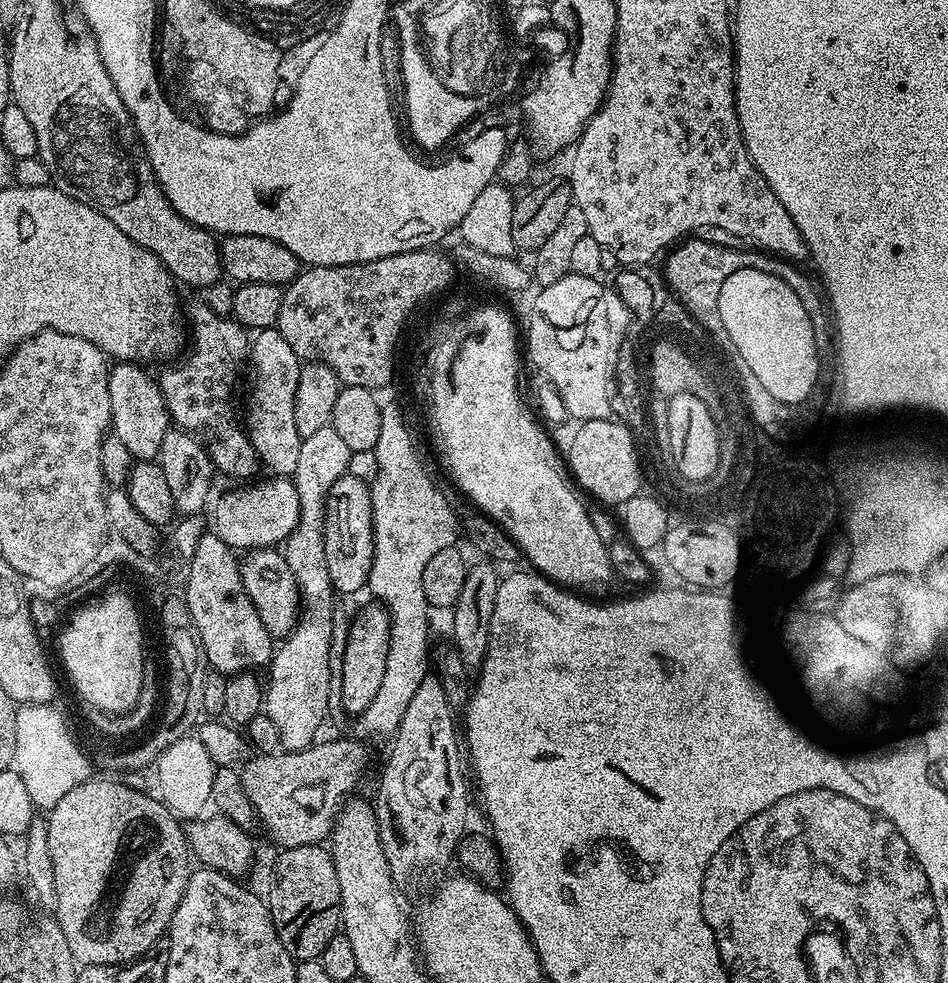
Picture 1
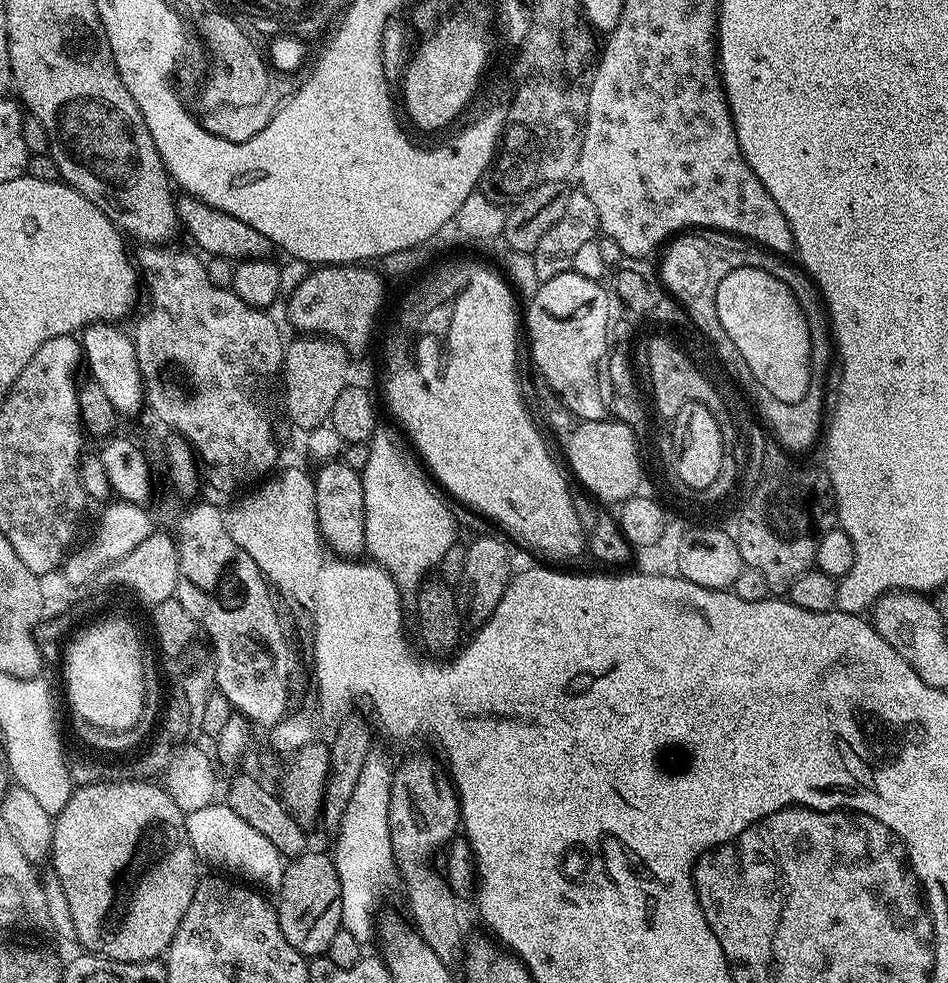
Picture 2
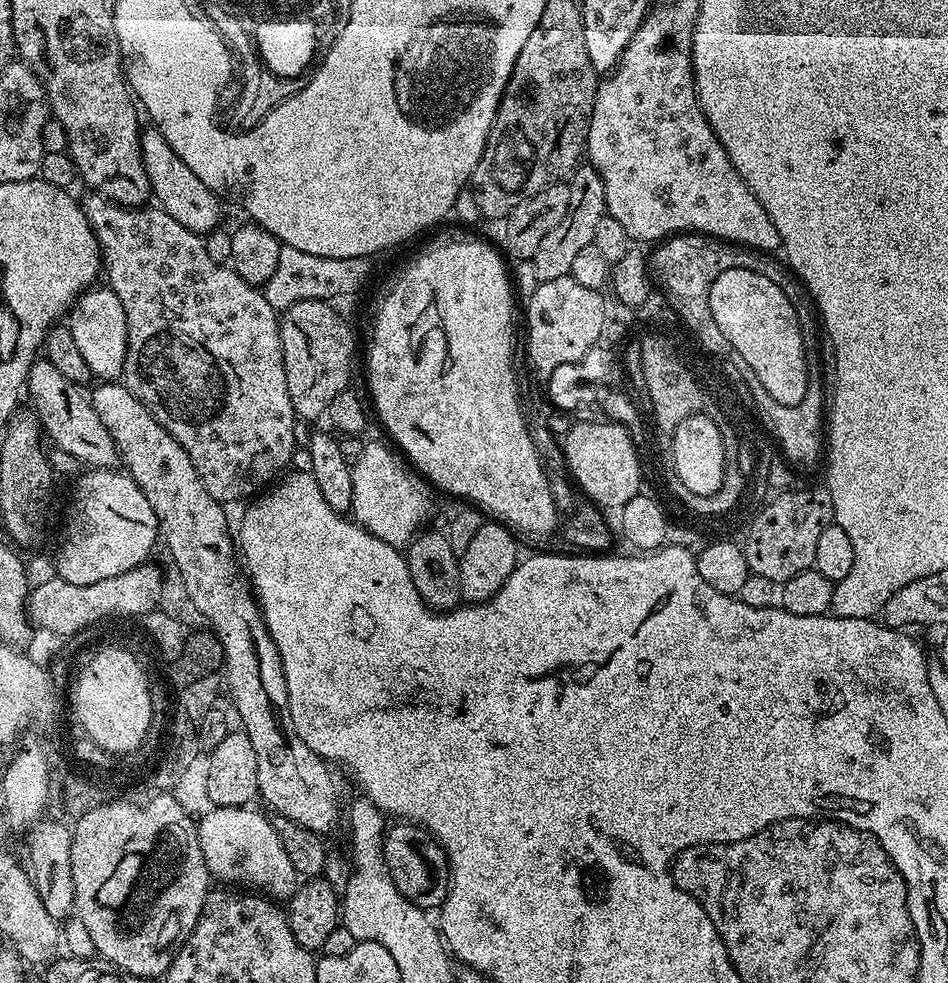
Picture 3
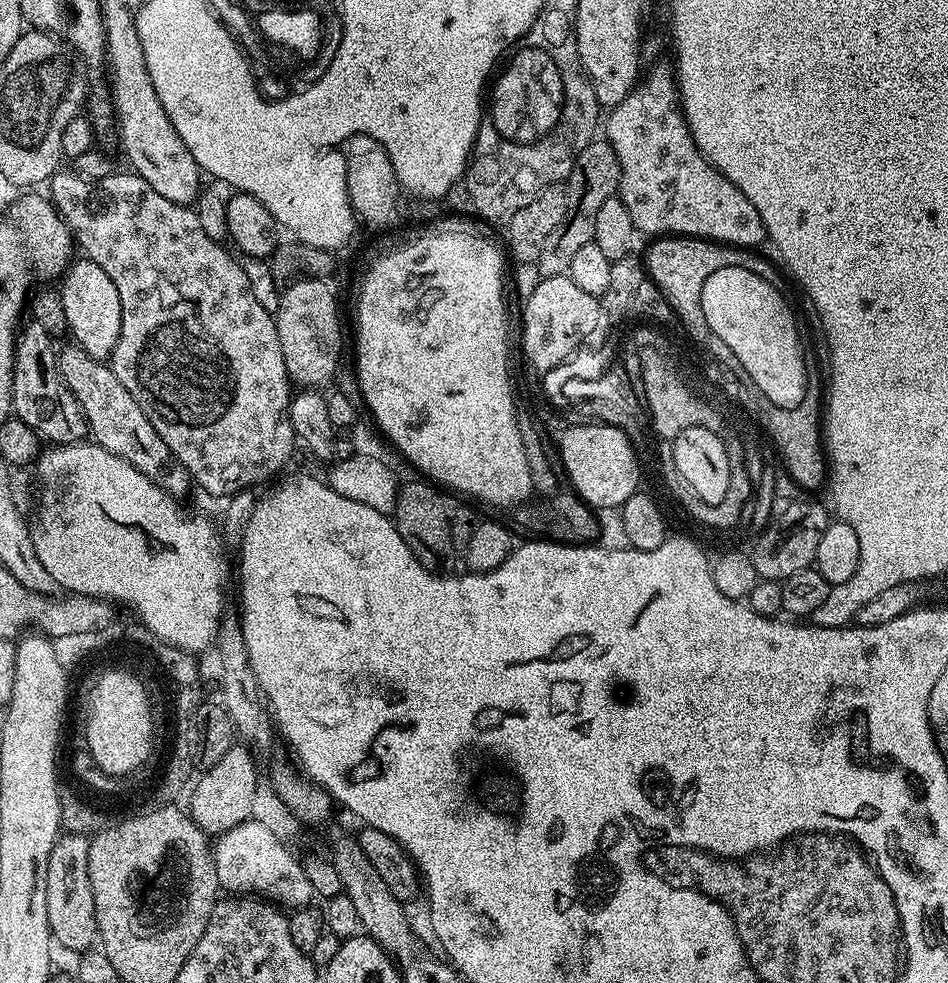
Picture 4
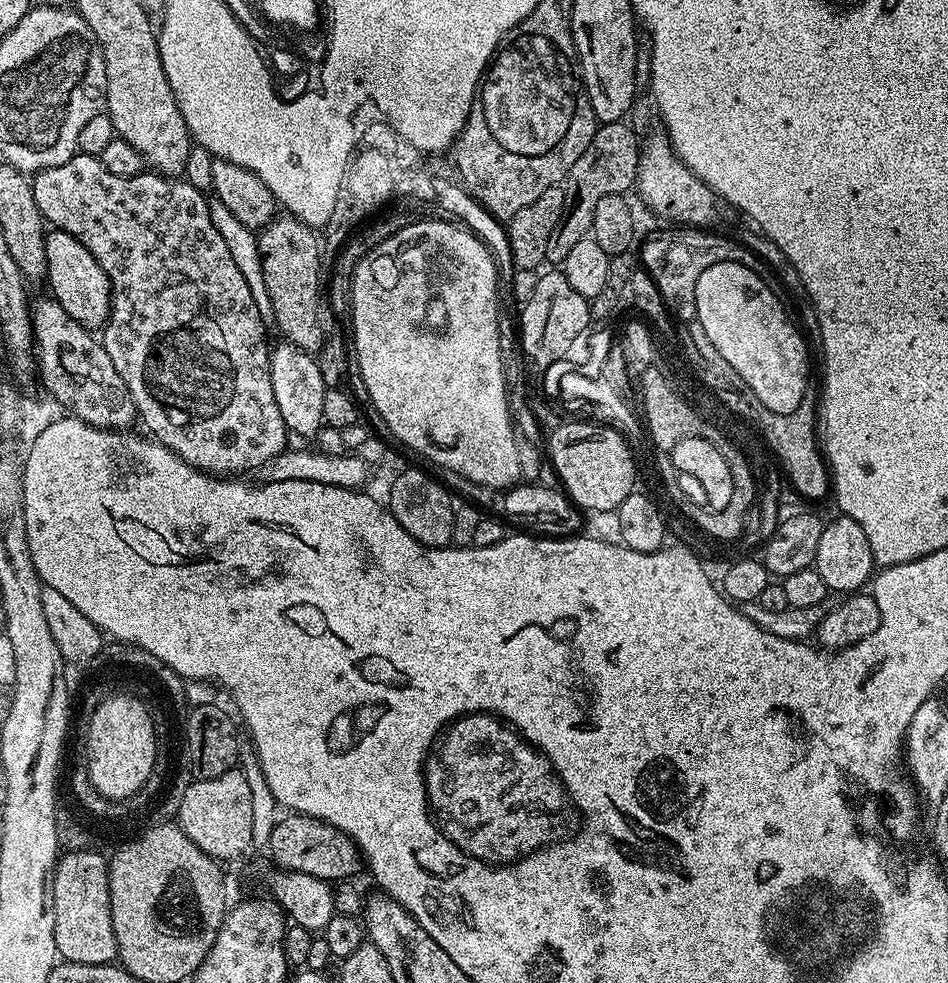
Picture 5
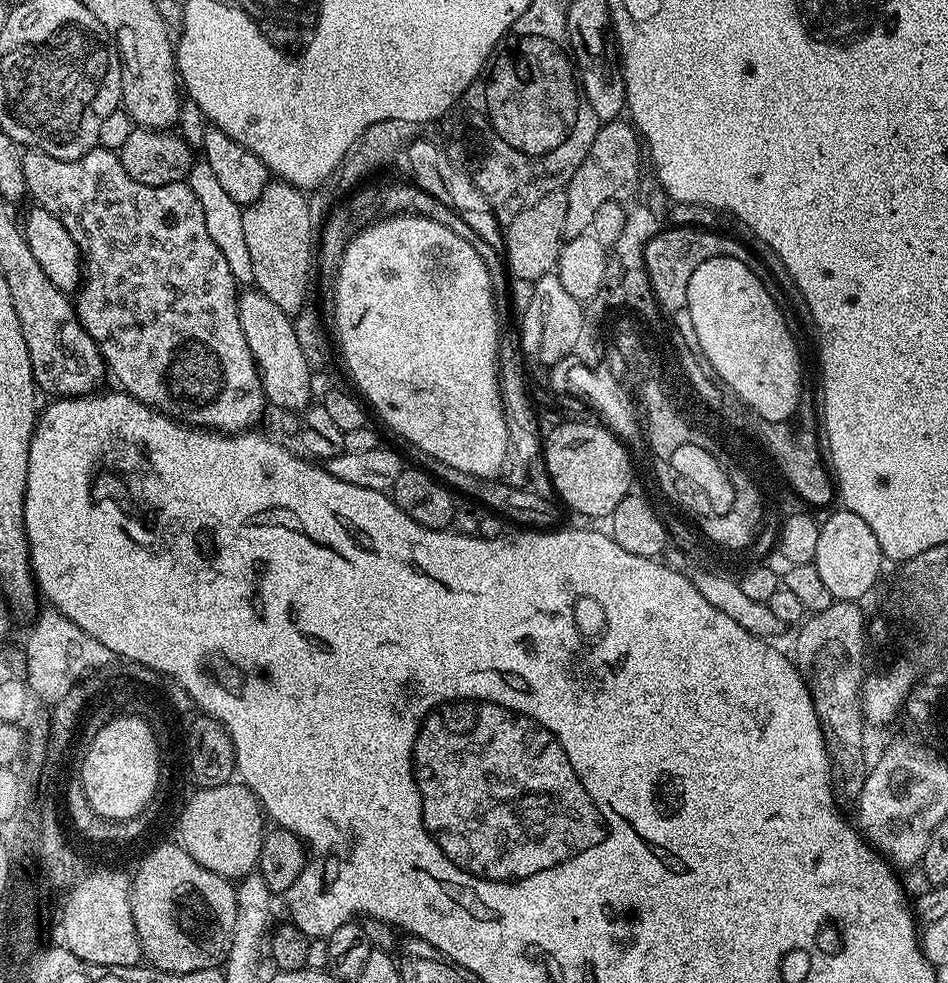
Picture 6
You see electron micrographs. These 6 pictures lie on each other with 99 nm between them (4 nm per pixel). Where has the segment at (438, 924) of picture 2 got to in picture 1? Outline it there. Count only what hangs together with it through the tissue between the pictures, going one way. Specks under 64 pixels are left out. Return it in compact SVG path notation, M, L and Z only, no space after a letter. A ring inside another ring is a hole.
M427 675L391 737L392 749L376 788L374 807L380 845L397 889L412 896L437 885L440 868L453 863L459 842L466 835L468 784L464 781L466 768L462 763L458 726L452 716L454 712L439 677Z

